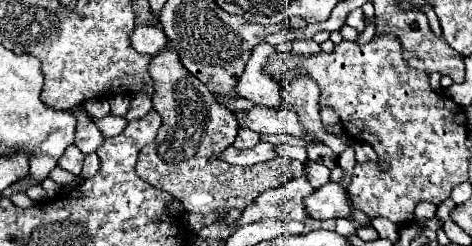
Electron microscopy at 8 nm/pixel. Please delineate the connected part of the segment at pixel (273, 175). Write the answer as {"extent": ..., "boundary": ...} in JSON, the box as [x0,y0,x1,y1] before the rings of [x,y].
{"extent":[136,48,302,222],"boundary":[[[166,48],[152,58],[148,68],[154,80],[154,110],[162,116],[156,140],[142,148],[136,164],[140,178],[156,188],[174,192],[188,212],[208,214],[210,210],[226,212],[224,220],[234,222],[246,206],[264,190],[282,186],[302,174],[302,162],[274,158],[254,166],[234,166],[220,160],[220,154],[232,144],[239,129],[236,116],[208,92],[208,88],[180,64],[178,54]]]}

